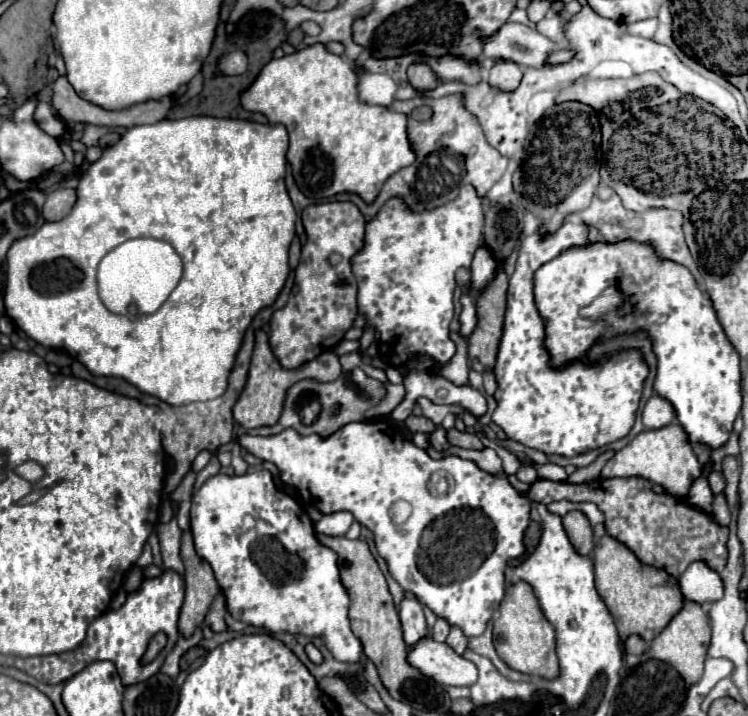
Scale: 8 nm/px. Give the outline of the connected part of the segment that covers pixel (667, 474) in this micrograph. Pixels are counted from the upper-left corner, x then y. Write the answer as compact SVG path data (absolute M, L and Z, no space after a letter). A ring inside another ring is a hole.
M669 424L659 430L645 430L637 434L625 448L621 448L603 468L603 478L629 478L641 476L649 482L663 486L673 496L687 496L693 480L701 474L701 464L693 452L687 432L679 424Z

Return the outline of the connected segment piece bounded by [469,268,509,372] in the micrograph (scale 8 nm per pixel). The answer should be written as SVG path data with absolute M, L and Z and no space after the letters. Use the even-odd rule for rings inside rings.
M501 268L501 274L493 280L493 286L485 290L485 298L479 302L479 324L469 338L469 360L471 368L477 372L493 370L499 340L503 334L503 316L507 306L507 274Z

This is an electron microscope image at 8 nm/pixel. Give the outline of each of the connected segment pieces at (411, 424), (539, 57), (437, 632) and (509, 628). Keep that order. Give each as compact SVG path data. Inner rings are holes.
M409 416L405 420L405 424L407 424L407 428L411 432L427 432L427 434L431 434L435 430L435 424L429 418L423 418L423 416L419 416L419 418L417 416Z
M507 22L493 38L485 40L483 54L487 58L505 58L513 60L519 66L555 66L565 64L575 58L575 52L563 48L561 44L549 40L547 36L539 34L537 30Z
M437 618L435 626L431 628L431 636L433 636L433 640L435 640L435 642L445 642L447 634L449 634L449 622L447 622L445 618Z
M517 582L511 588L507 588L505 598L499 606L499 612L495 616L493 644L495 644L499 658L517 672L523 672L529 676L541 676L545 680L553 680L559 676L553 628L541 614L533 588L527 582Z

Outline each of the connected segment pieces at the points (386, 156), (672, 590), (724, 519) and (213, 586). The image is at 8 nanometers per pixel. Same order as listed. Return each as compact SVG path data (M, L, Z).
M323 44L307 46L295 54L271 60L253 86L241 94L245 110L261 112L269 124L283 124L289 132L287 160L293 170L293 178L307 198L331 198L341 192L359 194L371 204L385 180L397 170L413 162L413 150L407 140L407 116L393 112L385 106L371 106L357 100L357 74L349 60L329 54Z
M603 536L595 540L593 562L597 592L601 594L601 598L605 598L605 604L613 614L621 638L625 640L627 636L637 634L651 644L653 638L669 624L669 620L683 606L683 594L679 590L677 580L661 568L641 564L637 556L613 536Z
M724 493L715 495L712 507L713 520L721 526L728 526L731 522L732 511L727 504Z
M183 532L181 538L181 558L185 564L185 602L179 616L179 630L183 636L191 636L197 626L203 624L203 618L213 602L213 598L221 592L211 566L197 556L193 548L191 532Z

